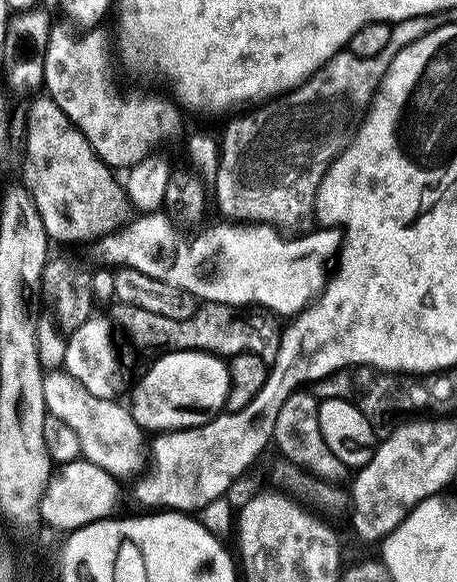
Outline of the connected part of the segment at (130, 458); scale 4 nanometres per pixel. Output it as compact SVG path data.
M66 369L44 373L43 391L47 413L58 416L63 423L69 424L69 428L73 428L81 443L84 459L120 480L134 479L144 473L149 462L149 454L145 449L145 432L135 423L130 409L124 403L122 406L119 403L121 401L115 398L93 396L93 392L89 392L89 388L68 374Z

